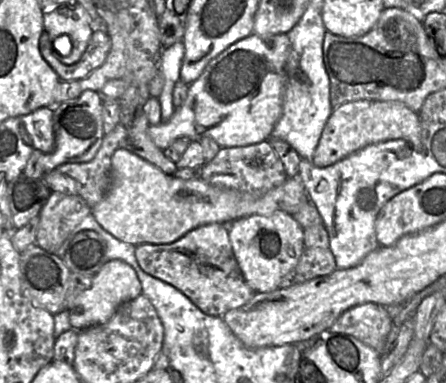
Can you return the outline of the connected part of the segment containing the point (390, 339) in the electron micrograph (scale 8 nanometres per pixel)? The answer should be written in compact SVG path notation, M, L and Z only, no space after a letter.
M365 303L343 312L328 331L352 336L379 354L391 350L398 334L393 318L384 306Z

